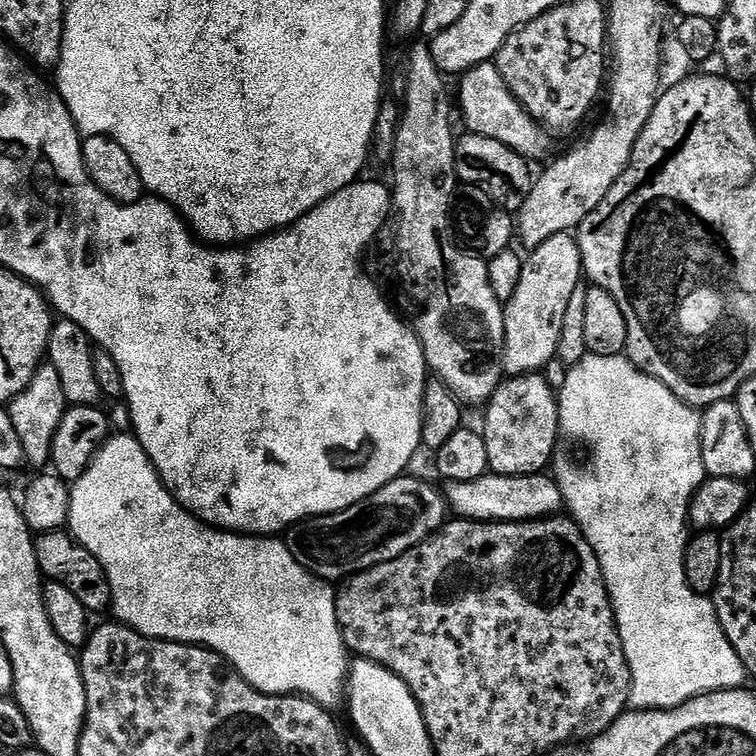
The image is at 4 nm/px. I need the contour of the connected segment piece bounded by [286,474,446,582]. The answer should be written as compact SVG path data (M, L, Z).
M405 474L399 476L394 482L390 482L386 486L382 486L382 490L378 490L374 494L370 494L362 502L358 502L354 506L350 506L346 510L341 512L335 512L329 516L313 516L307 520L302 520L298 524L293 524L291 528L287 529L286 532L286 543L290 554L294 554L294 562L298 562L298 566L302 566L306 569L307 572L312 576L318 576L321 580L325 582L343 582L348 579L350 576L356 575L358 572L365 572L370 570L374 566L378 566L382 562L390 562L391 560L398 559L402 554L406 554L406 550L410 550L414 546L418 546L423 542L423 540L428 539L429 536L433 536L434 533L440 531L446 523L446 500L442 495L441 489L440 492L436 488L431 488L424 480L415 480L412 477L412 474Z

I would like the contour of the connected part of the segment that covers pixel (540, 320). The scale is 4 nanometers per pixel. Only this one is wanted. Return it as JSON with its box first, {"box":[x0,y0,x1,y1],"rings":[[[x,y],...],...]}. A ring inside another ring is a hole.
{"box":[498,235,582,377],"rings":[[[571,235],[550,238],[542,242],[542,246],[531,249],[527,255],[523,261],[524,269],[518,278],[518,290],[514,290],[514,294],[503,305],[504,343],[498,353],[498,359],[509,377],[539,373],[548,363],[556,360],[558,334],[562,334],[562,314],[566,314],[566,306],[570,303],[574,290],[582,284],[580,251]]]}

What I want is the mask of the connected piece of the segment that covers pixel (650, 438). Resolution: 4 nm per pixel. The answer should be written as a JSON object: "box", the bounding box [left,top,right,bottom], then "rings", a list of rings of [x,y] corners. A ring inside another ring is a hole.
{"box":[554,355,746,710],"rings":[[[586,355],[582,362],[571,365],[565,374],[565,385],[558,392],[560,406],[560,430],[565,437],[572,440],[581,440],[588,447],[588,465],[579,468],[576,464],[555,465],[554,479],[560,488],[564,499],[564,508],[567,515],[575,520],[580,527],[580,533],[586,538],[588,545],[594,550],[594,554],[600,563],[600,569],[604,575],[604,584],[608,588],[608,597],[612,599],[612,613],[616,616],[616,632],[620,636],[620,645],[624,651],[624,658],[628,663],[628,669],[632,675],[632,694],[630,704],[636,710],[663,710],[665,708],[677,708],[685,704],[687,700],[693,700],[696,696],[702,696],[706,692],[725,692],[731,688],[739,688],[746,680],[746,669],[742,658],[730,646],[730,638],[722,630],[718,622],[716,604],[711,595],[696,592],[686,582],[686,570],[684,569],[684,551],[690,539],[690,521],[688,519],[688,505],[692,502],[692,496],[700,489],[706,479],[704,463],[702,462],[702,442],[700,441],[701,413],[684,404],[662,382],[658,382],[653,376],[646,375],[639,368],[632,365],[627,355],[618,356],[594,356]]]}

